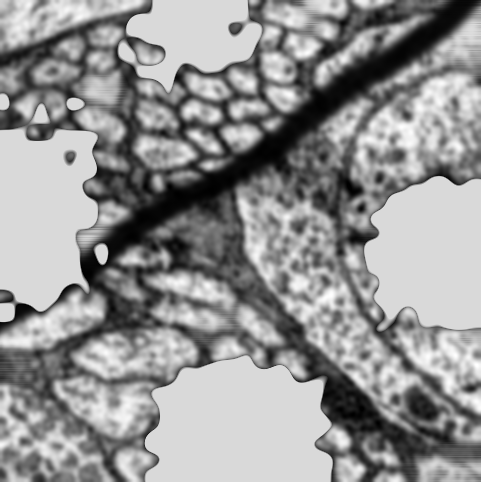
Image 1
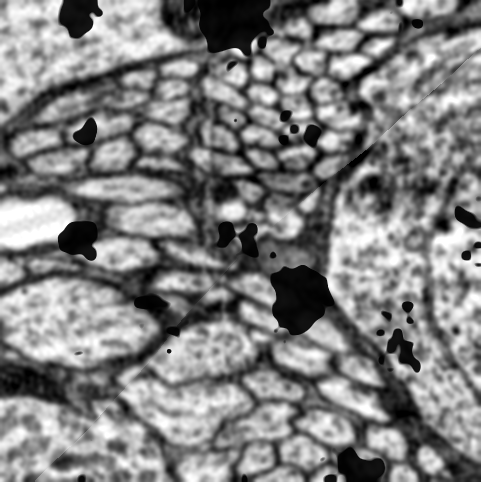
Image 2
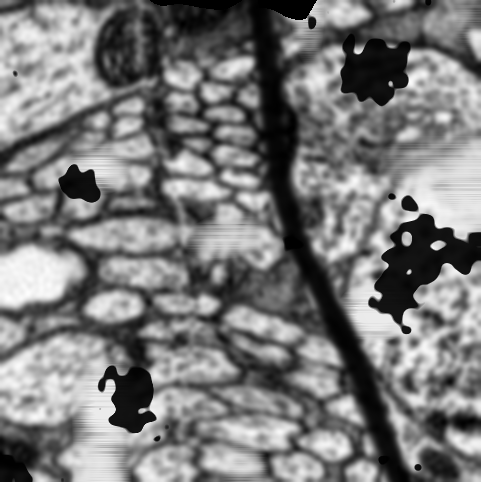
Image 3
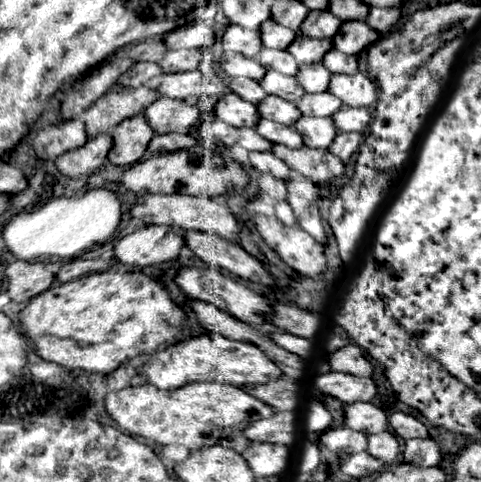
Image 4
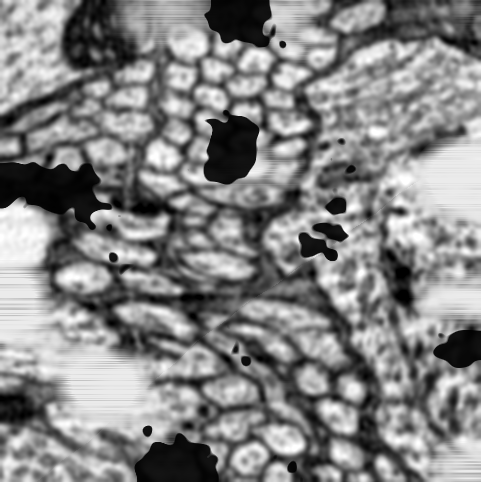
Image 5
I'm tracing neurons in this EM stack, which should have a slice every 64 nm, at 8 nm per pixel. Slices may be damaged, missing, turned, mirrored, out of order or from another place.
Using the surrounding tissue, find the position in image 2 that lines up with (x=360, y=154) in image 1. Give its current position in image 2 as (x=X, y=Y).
(x=460, y=196)

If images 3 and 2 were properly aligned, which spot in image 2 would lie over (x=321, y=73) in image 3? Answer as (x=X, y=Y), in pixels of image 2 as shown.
(x=414, y=65)

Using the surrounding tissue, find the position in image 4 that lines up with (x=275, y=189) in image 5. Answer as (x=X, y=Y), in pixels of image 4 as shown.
(x=343, y=162)

